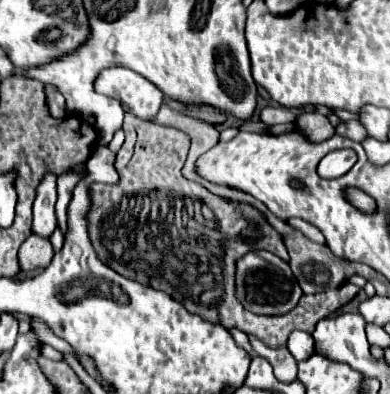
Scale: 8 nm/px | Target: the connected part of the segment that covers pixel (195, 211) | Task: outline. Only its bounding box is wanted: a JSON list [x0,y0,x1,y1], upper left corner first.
[88,113,360,347]

